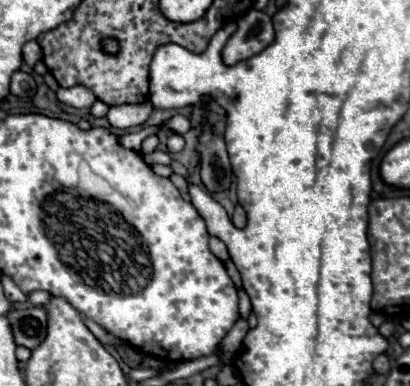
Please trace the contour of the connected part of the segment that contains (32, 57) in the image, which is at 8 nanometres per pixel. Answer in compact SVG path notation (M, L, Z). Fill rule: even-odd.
M30 40L24 48L22 48L22 56L24 56L24 62L28 66L34 66L40 58L42 58L42 52L40 52L40 44L36 40Z

